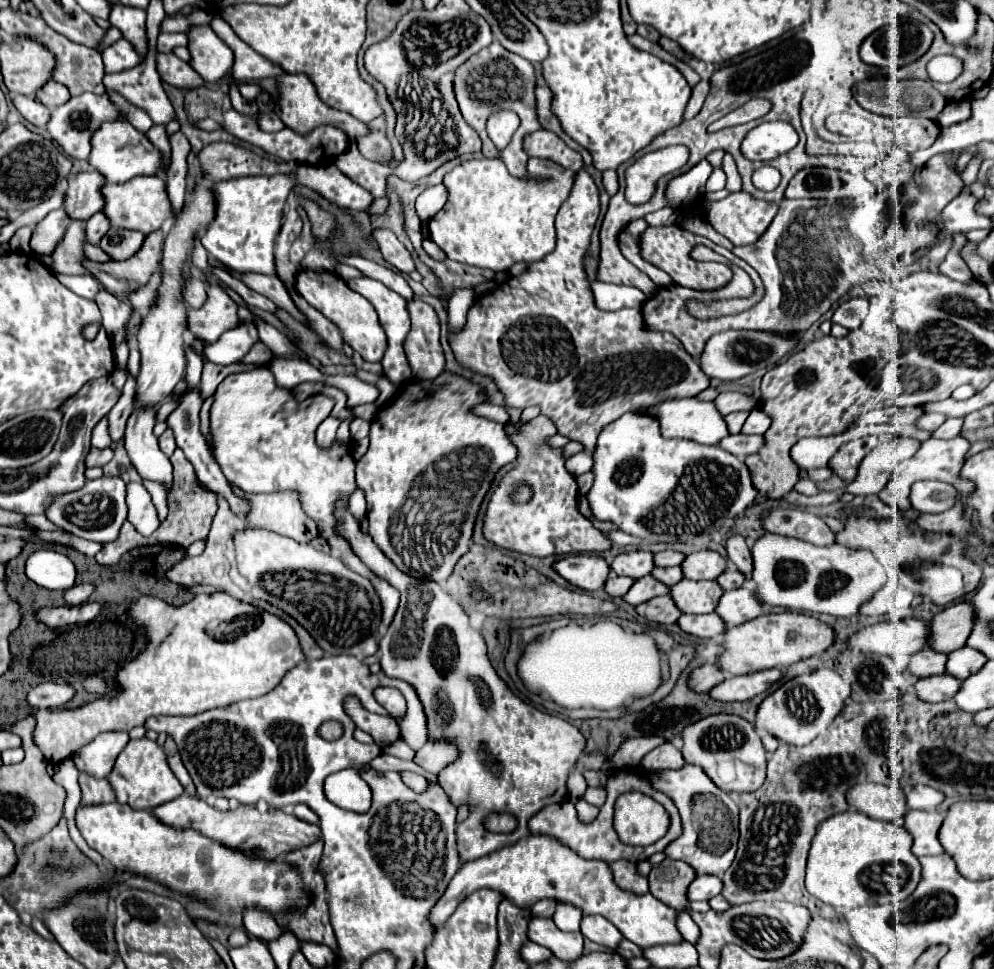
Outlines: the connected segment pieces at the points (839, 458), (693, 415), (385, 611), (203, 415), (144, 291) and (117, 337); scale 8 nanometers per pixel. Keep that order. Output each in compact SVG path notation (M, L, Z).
M862 436L856 440L846 442L844 446L840 446L840 450L830 458L828 468L832 470L832 474L840 476L844 482L852 482L856 478L858 472L858 464L862 462L862 458L872 452L878 446L876 436Z
M698 398L666 400L648 408L640 408L636 412L654 416L660 422L660 432L664 438L686 438L686 440L694 440L700 444L718 444L724 436L728 436L726 422L722 414L716 410L716 406L712 402L702 402Z
M368 574L368 578L372 580L380 600L382 600L382 624L380 624L380 634L388 630L388 624L392 622L392 616L396 614L396 608L398 608L398 602L400 602L400 596L396 592L396 588L388 586L382 578L374 576L374 574Z
M210 396L208 400L204 400L204 404L202 404L202 410L200 410L200 430L202 430L204 438L208 440L210 452L212 452L212 434L210 434L210 428L208 428L208 424L210 424L210 406L212 406L212 400L214 400L214 396Z
M156 271L150 278L148 284L144 284L144 288L138 288L136 292L130 292L128 294L128 302L142 314L142 312L148 312L152 308L156 300L156 294L161 284L160 271Z
M102 290L98 292L96 302L102 315L102 327L113 343L121 343L125 338L126 325L132 314L131 306Z

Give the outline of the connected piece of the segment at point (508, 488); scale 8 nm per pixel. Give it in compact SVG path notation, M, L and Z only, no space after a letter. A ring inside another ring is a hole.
M538 416L520 426L520 434L510 436L520 452L518 462L516 468L502 478L492 494L484 520L484 536L500 548L540 558L604 552L612 546L612 542L606 540L604 534L576 510L578 484L576 478L564 468L564 448L552 448L546 444L546 440L554 434L558 434L554 422L548 420L548 416ZM518 486L532 488L532 498L524 504L518 504L512 498Z

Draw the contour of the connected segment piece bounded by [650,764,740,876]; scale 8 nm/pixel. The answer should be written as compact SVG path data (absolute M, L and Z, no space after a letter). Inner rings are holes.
M684 764L680 770L662 770L662 772L650 772L650 782L654 788L660 788L660 792L668 794L682 816L684 832L678 840L674 840L666 854L668 858L688 862L698 874L716 874L722 876L738 850L738 806L736 802L716 788L712 780L702 772L702 768ZM702 826L704 826L704 842L702 842ZM736 826L736 830L734 830ZM736 832L736 836L734 836Z

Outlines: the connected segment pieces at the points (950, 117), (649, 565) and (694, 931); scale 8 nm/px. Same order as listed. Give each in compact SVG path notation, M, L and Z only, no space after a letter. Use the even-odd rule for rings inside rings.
M954 100L950 102L938 116L938 124L942 128L946 126L952 126L952 124L958 124L958 122L964 122L972 116L972 110L970 110L970 102L968 100Z
M634 550L634 552L624 552L618 554L616 560L610 564L610 568L618 576L630 576L634 580L648 576L654 568L654 554L644 552L644 550Z
M680 912L680 914L678 914L678 930L682 932L682 936L684 936L686 942L690 942L690 944L696 944L696 942L698 942L700 930L698 930L698 926L694 924L694 920L690 918L688 912Z

